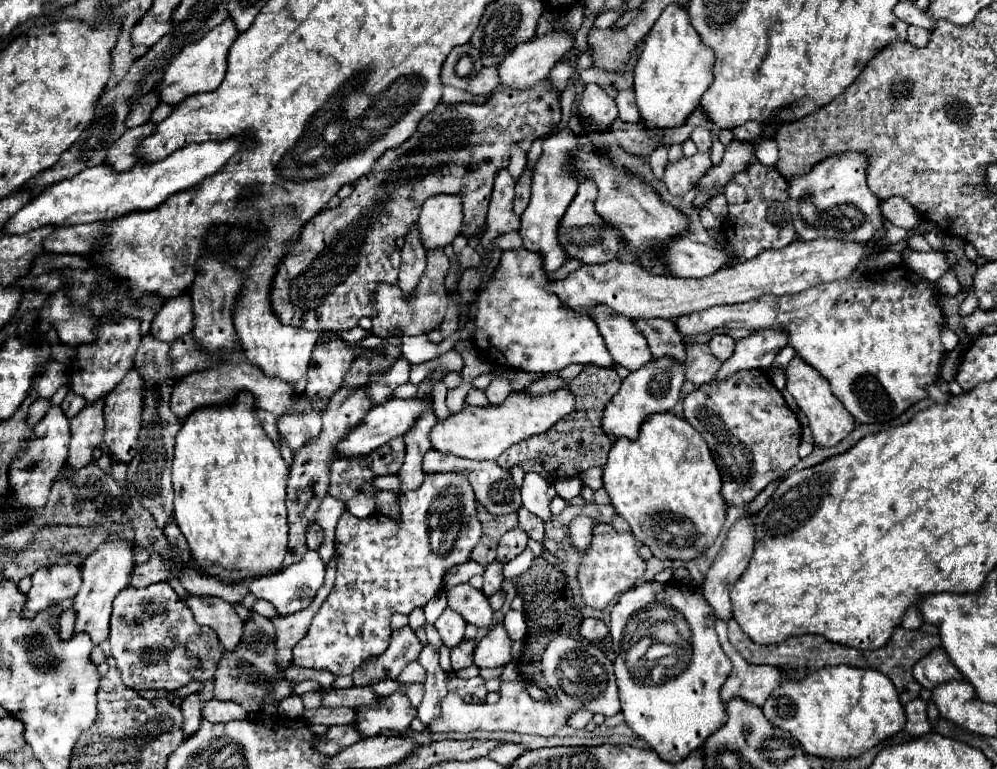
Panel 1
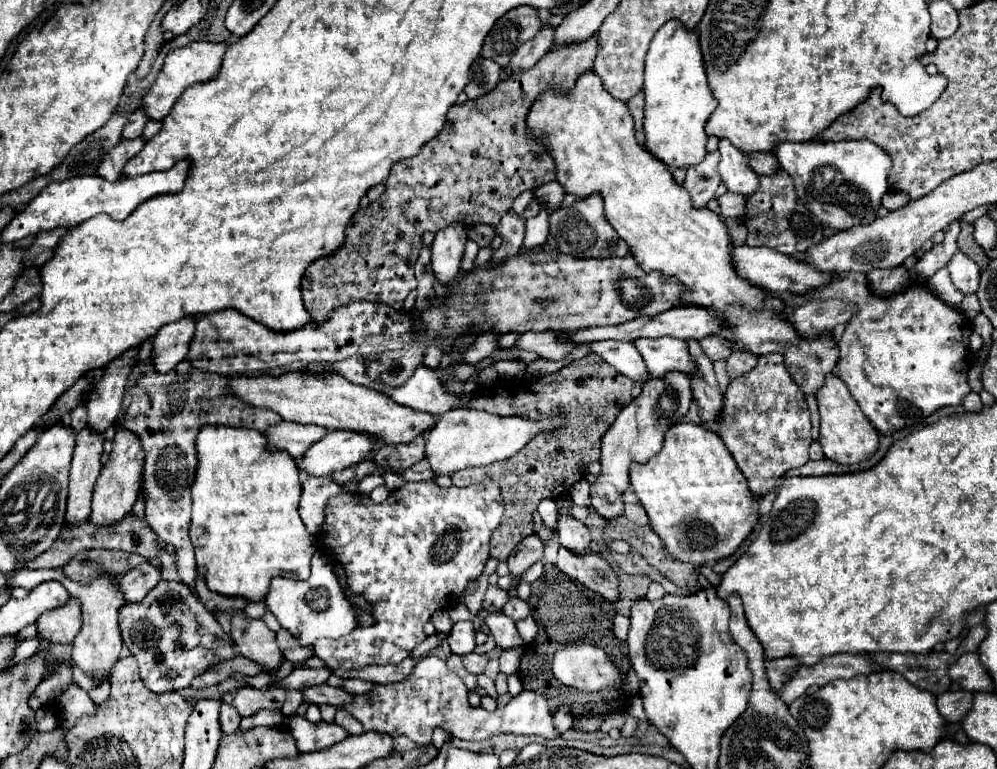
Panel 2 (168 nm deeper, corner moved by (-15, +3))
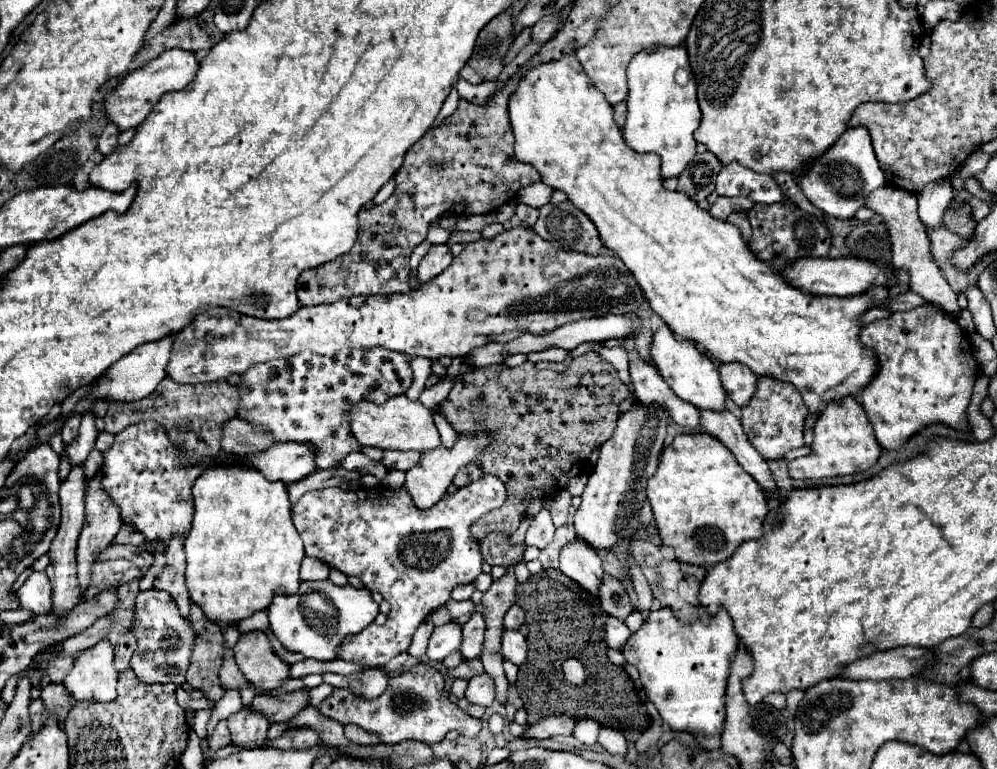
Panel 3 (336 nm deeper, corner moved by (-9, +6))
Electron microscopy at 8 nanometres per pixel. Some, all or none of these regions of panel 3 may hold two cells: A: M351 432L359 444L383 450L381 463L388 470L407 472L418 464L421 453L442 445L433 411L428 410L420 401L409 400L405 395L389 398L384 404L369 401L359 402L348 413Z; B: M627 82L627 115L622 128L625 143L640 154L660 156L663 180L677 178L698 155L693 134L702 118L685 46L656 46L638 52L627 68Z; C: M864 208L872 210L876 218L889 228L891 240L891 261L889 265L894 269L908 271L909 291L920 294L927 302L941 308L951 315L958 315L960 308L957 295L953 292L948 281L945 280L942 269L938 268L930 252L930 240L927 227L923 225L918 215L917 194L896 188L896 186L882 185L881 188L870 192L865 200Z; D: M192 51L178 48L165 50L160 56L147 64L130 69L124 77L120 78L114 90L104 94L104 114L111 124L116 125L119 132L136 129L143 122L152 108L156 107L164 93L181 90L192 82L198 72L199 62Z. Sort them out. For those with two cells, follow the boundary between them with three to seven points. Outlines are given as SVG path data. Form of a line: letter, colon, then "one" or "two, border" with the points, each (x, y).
A: two, border (383, 451), (385, 449), (397, 449), (403, 451), (413, 450), (420, 453)
B: one
C: one
D: one

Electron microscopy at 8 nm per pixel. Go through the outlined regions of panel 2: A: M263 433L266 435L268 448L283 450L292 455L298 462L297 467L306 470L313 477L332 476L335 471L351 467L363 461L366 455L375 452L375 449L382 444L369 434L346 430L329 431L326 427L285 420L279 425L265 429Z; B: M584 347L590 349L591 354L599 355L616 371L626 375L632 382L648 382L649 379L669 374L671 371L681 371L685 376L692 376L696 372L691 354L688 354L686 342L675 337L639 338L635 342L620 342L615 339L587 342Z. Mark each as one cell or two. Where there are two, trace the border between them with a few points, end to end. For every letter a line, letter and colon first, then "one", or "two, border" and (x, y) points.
A: two, border (328, 430), (301, 456), (299, 462)
B: two, border (633, 342), (632, 344), (643, 358), (647, 373), (651, 377)

